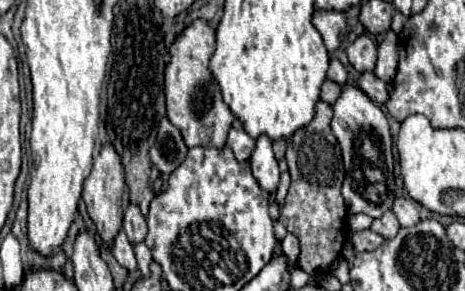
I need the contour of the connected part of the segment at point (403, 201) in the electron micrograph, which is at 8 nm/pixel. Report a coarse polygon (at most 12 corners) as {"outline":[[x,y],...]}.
{"outline":[[395,199],[393,213],[403,227],[419,221],[413,201]]}

